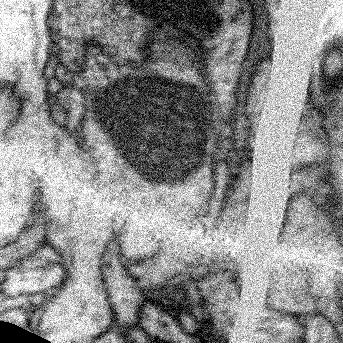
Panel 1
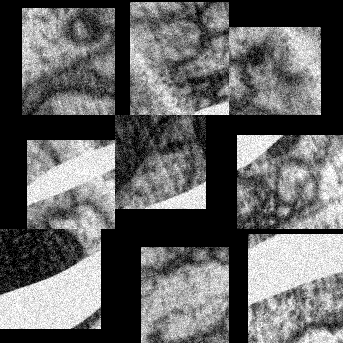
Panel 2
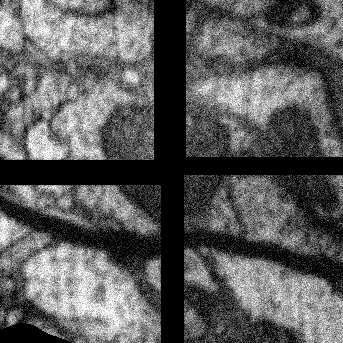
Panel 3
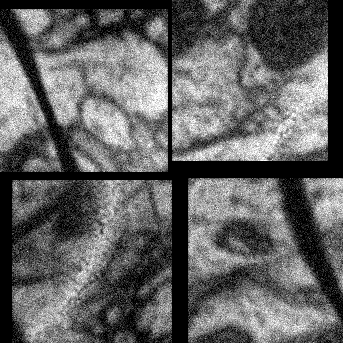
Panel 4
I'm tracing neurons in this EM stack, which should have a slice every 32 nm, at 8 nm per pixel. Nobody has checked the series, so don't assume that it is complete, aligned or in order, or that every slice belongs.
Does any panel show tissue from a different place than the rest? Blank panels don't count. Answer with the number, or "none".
none

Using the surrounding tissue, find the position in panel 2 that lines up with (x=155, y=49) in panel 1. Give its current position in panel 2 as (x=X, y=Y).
(x=168, y=146)

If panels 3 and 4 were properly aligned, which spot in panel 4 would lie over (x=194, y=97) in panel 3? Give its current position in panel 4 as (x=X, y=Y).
(x=329, y=326)

